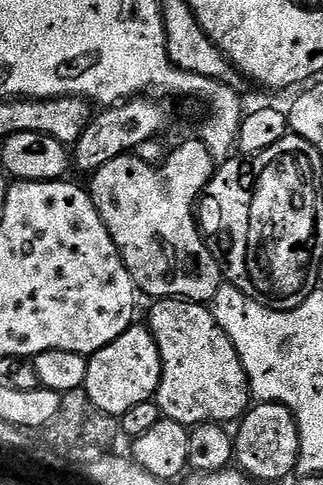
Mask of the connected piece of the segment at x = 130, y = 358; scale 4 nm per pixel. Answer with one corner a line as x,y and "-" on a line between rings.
133,323
110,346
88,357
84,392
106,414
122,417
126,410
134,410
141,402
153,399
160,385
160,351
151,330
143,323

